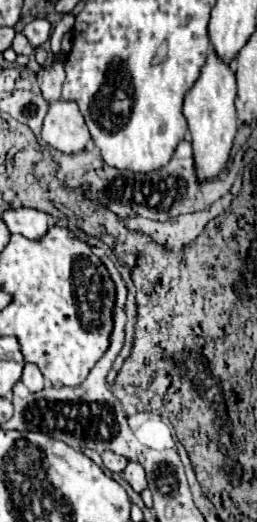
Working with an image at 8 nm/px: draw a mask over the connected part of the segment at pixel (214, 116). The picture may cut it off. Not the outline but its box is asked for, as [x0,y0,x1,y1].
[184,52,238,182]

